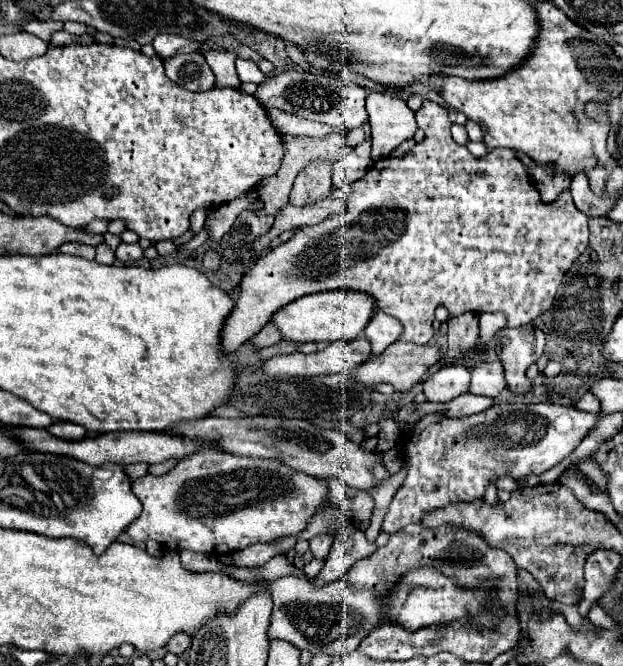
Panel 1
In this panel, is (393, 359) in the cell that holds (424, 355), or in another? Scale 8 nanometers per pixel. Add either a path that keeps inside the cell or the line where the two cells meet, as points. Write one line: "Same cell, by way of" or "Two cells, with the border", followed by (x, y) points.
Same cell, by way of (408, 360)

